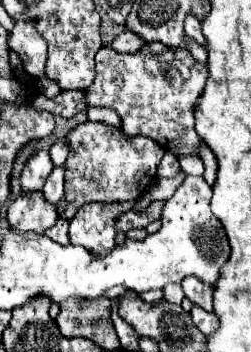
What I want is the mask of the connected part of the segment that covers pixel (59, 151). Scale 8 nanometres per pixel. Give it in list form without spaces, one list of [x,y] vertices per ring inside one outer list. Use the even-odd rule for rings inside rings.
[[[57,138],[57,142],[49,150],[49,156],[51,156],[53,166],[63,166],[65,164],[67,150],[69,150],[69,146],[65,146],[65,138]]]

